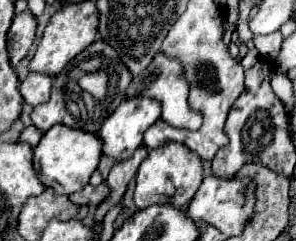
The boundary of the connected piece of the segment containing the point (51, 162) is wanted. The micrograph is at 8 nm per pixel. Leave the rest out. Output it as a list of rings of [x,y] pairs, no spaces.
[[[53,126],[53,130],[45,132],[39,144],[33,148],[33,168],[37,172],[39,182],[45,188],[51,188],[55,194],[73,194],[89,184],[89,176],[97,168],[101,160],[101,140],[95,134],[73,130],[67,126]]]

